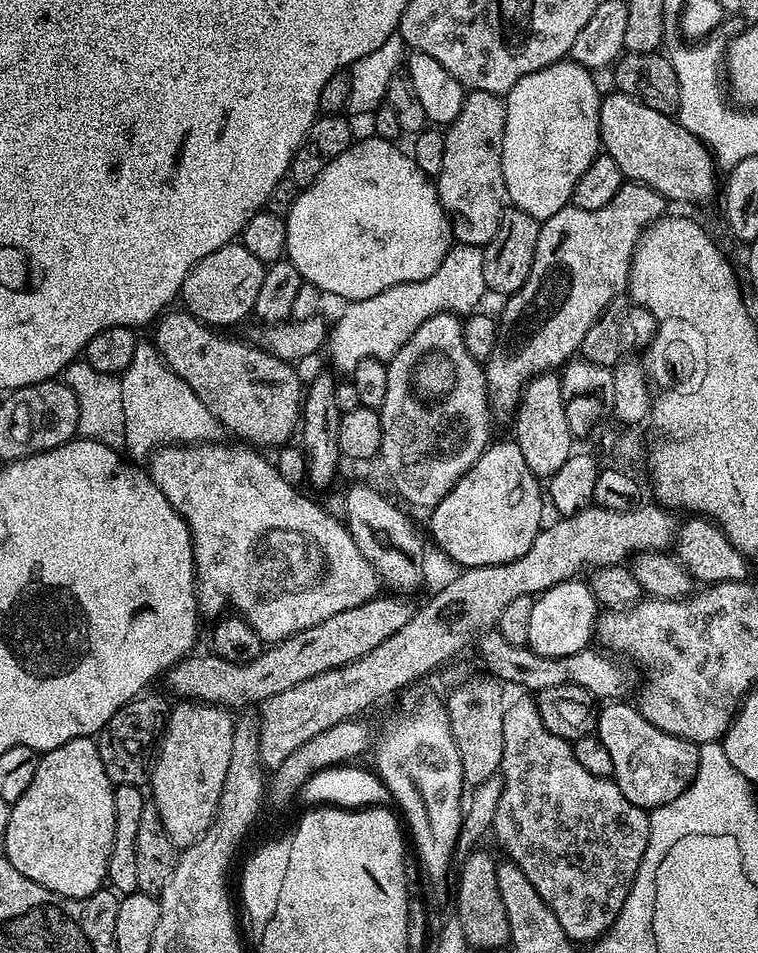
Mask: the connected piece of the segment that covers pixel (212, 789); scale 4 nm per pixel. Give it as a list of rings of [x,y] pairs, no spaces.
[[[180,702],[168,714],[164,739],[150,773],[151,803],[156,805],[166,826],[166,834],[177,849],[189,848],[204,837],[216,819],[224,779],[228,777],[228,759],[232,757],[233,713],[219,704]]]

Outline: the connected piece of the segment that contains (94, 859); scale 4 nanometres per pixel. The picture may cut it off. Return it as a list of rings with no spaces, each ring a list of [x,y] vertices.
[[[90,736],[74,738],[54,750],[43,753],[34,779],[22,798],[11,805],[6,834],[2,838],[2,855],[30,882],[38,882],[59,896],[77,900],[101,891],[108,879],[108,863],[114,842],[114,785],[102,766],[96,740]]]

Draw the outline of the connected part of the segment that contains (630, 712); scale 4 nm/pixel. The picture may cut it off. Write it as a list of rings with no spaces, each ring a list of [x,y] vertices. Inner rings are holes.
[[[608,702],[599,709],[595,735],[614,761],[612,776],[616,785],[626,794],[634,806],[651,810],[668,804],[680,790],[680,742],[674,734],[666,734],[655,728],[640,713],[639,707],[632,708],[626,702]]]

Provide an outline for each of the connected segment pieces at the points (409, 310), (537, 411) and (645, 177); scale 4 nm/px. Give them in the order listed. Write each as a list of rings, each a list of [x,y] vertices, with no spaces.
[[[453,243],[446,258],[430,274],[418,282],[402,282],[374,294],[374,298],[362,298],[343,305],[344,313],[331,325],[326,341],[326,353],[332,359],[335,371],[355,373],[363,360],[382,360],[389,362],[396,351],[408,341],[410,334],[430,318],[443,312],[453,314],[472,314],[481,307],[488,287],[482,275],[484,249],[469,244]]]
[[[549,370],[529,380],[516,405],[514,442],[522,450],[522,458],[526,458],[526,466],[530,466],[537,478],[553,476],[574,451],[574,437],[570,426],[566,426],[565,399],[560,389],[560,376]]]
[[[619,90],[600,102],[600,142],[603,151],[622,170],[625,181],[653,188],[665,201],[700,204],[717,195],[718,169],[707,146],[690,134],[669,113],[650,110]]]

